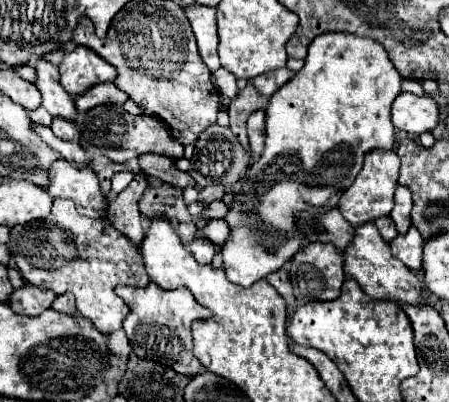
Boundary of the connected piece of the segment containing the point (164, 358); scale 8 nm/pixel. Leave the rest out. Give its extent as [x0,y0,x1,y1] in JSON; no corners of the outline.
[115,283,211,375]

